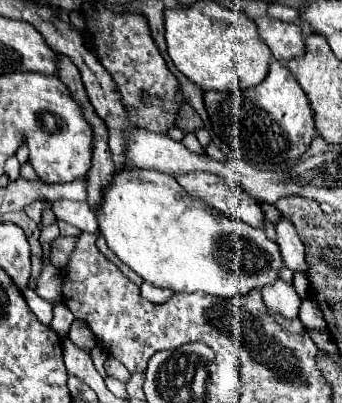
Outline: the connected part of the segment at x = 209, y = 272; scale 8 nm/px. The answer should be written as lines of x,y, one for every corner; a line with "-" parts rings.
125,165
113,173
113,181
103,189
103,201
95,211
99,233
105,237
107,247
145,281
171,289
173,293
207,293
215,297
245,295
251,289
261,289
279,277
283,265
279,247
265,237
263,229
251,227
241,219
231,219
223,213
215,217
213,207
201,199
187,195
187,191
169,173
157,169
137,169

